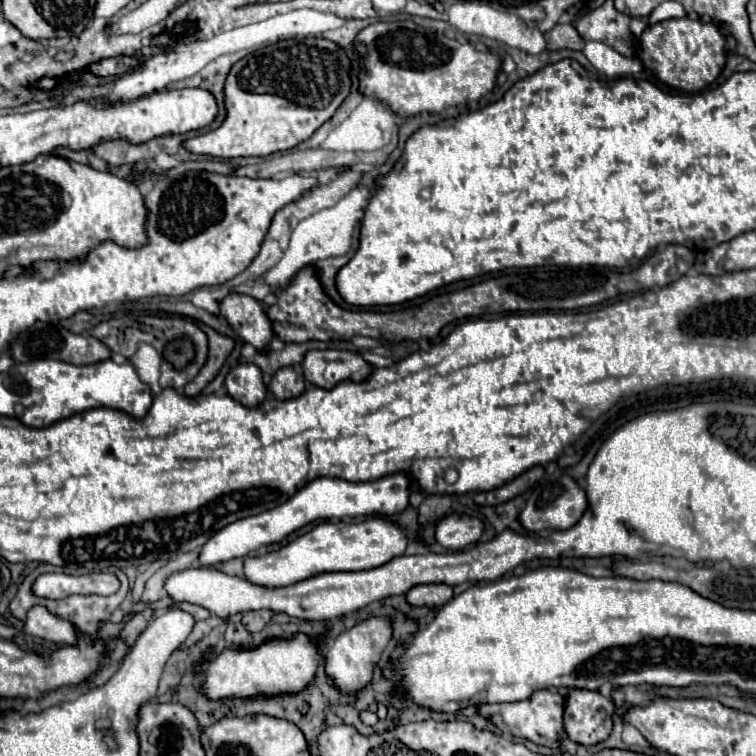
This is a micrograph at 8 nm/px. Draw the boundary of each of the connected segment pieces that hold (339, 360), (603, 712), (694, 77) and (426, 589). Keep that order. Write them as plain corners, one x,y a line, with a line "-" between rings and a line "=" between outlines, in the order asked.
308,350
302,360
302,370
310,384
330,390
342,380
362,382
370,376
372,366
358,352
=
570,690
564,706
564,732
570,740
592,746
612,732
614,704
592,690
=
690,18
664,20
648,26
638,38
638,58
660,82
682,92
700,92
712,84
724,68
724,36
720,26
710,22
702,24
=
420,584
414,586
406,598
412,606
428,606
428,608
440,608
452,598
454,590
448,584

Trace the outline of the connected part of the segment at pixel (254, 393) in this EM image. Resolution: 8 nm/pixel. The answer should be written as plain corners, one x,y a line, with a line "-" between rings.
236,364
230,368
230,372
224,378
224,386
228,390
228,396
242,402
248,408
254,408
262,404
268,390
262,382
260,368
254,364

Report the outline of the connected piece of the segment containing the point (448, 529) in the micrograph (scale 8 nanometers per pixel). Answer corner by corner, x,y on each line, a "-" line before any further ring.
450,514
442,518
436,526
436,542
448,550
462,550
476,544
482,536
482,522
462,514

